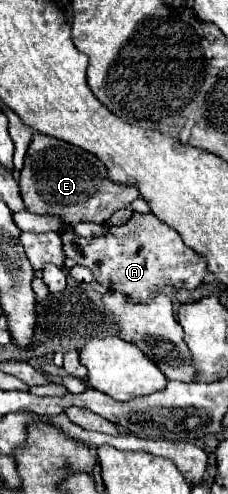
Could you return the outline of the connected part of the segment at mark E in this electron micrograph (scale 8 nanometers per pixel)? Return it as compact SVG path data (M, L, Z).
M33 134L19 186L29 212L57 216L65 222L65 228L73 228L79 222L103 224L115 210L127 208L139 196L135 186L111 182L105 164L95 154L47 134Z

